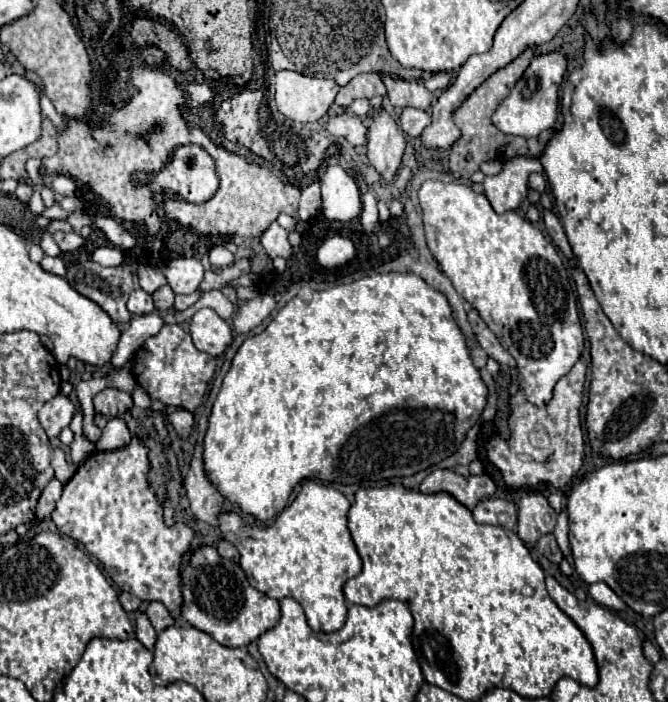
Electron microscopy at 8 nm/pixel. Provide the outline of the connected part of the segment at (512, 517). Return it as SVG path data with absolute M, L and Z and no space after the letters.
M485 498L473 508L473 518L479 524L503 526L507 530L517 528L517 508L513 502L501 498Z

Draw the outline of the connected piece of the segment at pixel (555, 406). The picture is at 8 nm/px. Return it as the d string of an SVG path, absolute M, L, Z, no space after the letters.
M577 360L577 364L567 372L567 376L559 378L553 390L553 398L545 406L531 404L523 392L511 396L511 438L493 438L487 442L489 460L501 470L501 476L509 488L535 488L547 482L555 490L565 490L575 480L585 460L585 442L581 426L585 372L585 362Z

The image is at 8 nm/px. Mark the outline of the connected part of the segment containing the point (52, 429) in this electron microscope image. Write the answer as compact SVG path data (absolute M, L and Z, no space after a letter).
M57 394L53 400L45 402L43 408L39 410L39 422L45 428L47 436L53 438L53 436L59 436L59 432L69 426L73 412L75 408L69 402L69 398L63 394Z

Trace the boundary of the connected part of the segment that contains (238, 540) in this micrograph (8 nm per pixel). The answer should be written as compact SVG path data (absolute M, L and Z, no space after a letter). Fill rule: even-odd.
M313 480L303 482L301 492L293 500L291 506L287 506L275 520L269 524L253 524L253 526L243 526L243 520L235 512L221 512L217 520L217 530L221 536L231 542L239 554L241 554L241 568L245 570L249 584L275 598L287 598L293 596L305 610L307 624L315 632L335 632L345 624L347 616L347 602L343 596L343 584L357 576L361 572L361 558L357 554L357 548L351 540L351 534L347 530L347 510L349 510L349 500L335 489L332 485L324 485Z

